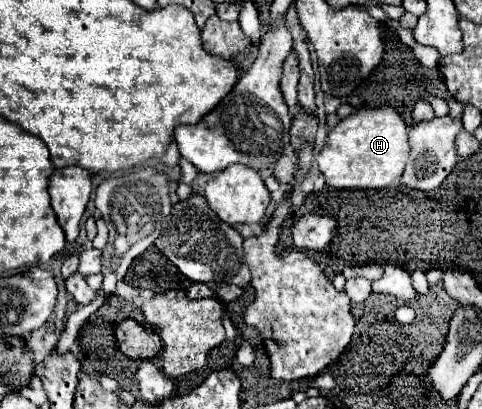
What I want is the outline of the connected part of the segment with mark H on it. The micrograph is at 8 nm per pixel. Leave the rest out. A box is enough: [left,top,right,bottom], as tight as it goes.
[317,108,409,190]

